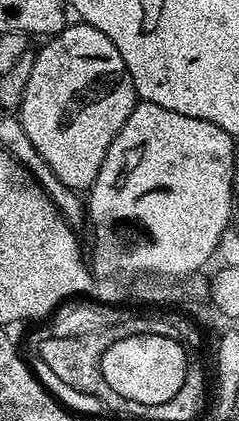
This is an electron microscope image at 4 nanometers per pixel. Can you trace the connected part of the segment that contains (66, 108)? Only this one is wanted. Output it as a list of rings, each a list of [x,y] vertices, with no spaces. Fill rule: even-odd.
[[[77,20],[66,25],[64,30],[52,35],[41,51],[36,51],[31,76],[27,80],[27,88],[23,92],[19,117],[27,132],[27,140],[35,144],[35,152],[43,156],[43,160],[73,190],[88,191],[99,176],[99,168],[107,156],[107,148],[115,140],[119,128],[127,124],[127,116],[138,104],[137,89],[133,87],[131,76],[127,72],[127,64],[123,64],[123,56],[119,56],[119,48],[99,32],[99,28],[88,26]]]

